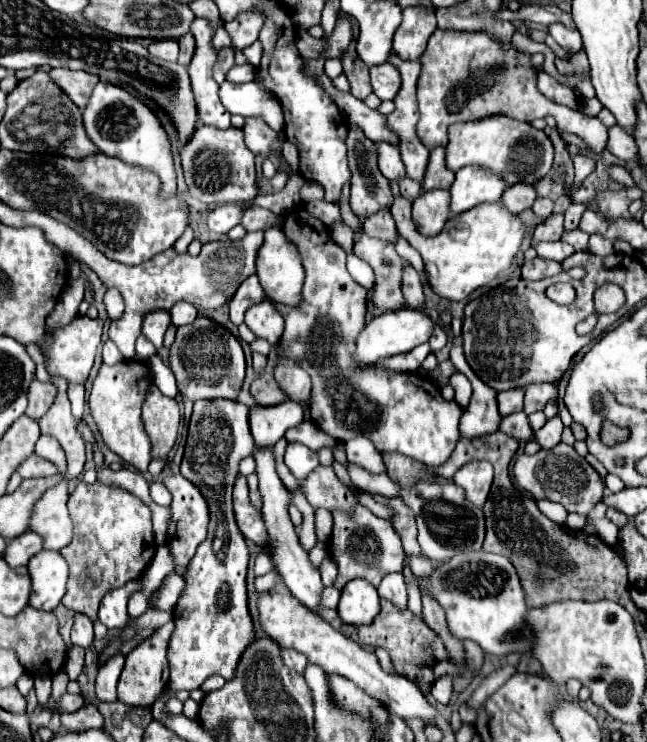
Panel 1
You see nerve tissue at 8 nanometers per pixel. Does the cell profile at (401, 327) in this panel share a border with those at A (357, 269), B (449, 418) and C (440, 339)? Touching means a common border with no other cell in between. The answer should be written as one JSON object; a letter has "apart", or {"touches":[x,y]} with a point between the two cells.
{"A":"apart","B":{"touches":[354,350]},"C":{"touches":[431,332]}}

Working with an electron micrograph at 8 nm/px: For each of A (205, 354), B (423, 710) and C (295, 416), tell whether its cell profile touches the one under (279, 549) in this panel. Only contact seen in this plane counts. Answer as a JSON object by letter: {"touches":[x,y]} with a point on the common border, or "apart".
{"A":"apart","B":{"touches":[293,594]},"C":{"touches":[263,449]}}

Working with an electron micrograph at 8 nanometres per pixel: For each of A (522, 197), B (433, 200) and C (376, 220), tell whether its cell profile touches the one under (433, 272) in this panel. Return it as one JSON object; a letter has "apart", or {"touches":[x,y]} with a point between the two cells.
{"A":{"touches":[508,209]},"B":{"touches":[423,233]},"C":{"touches":[394,220]}}

